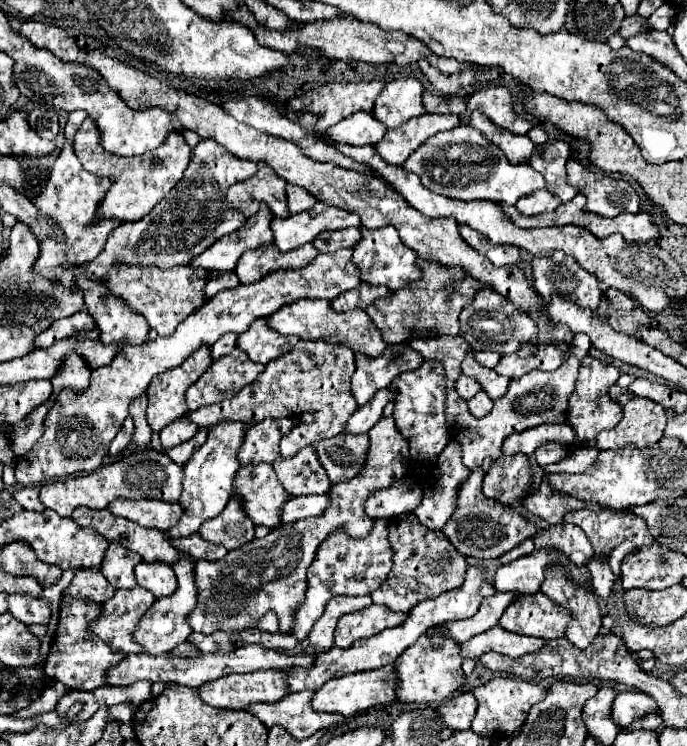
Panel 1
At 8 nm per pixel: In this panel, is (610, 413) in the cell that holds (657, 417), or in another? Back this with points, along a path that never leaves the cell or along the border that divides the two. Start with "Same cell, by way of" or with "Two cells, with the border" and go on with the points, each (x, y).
Two cells, with the border (596, 437), (604, 430), (617, 427), (618, 422), (622, 420), (622, 407), (619, 407), (619, 404), (614, 402), (609, 395), (610, 386), (613, 386)

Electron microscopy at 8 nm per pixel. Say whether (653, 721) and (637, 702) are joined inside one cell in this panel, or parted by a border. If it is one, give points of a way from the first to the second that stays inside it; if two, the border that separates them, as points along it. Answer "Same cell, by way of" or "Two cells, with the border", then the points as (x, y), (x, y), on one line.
Two cells, with the border (628, 729), (628, 726), (630, 726), (630, 724), (632, 724), (634, 720), (640, 719), (642, 716), (645, 716), (647, 713), (653, 711), (659, 712)

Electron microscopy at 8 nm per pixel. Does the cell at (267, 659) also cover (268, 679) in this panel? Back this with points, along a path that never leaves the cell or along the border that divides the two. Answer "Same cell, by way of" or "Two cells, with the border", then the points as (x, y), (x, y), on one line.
Two cells, with the border (197, 689), (202, 684), (210, 683), (230, 674), (250, 673), (260, 670), (279, 670), (280, 672)

